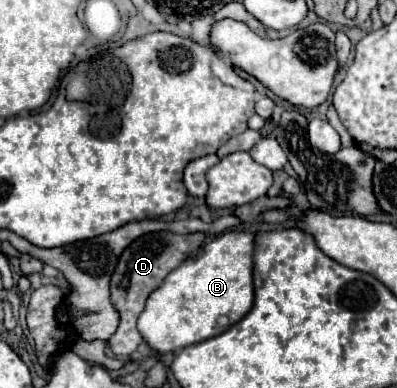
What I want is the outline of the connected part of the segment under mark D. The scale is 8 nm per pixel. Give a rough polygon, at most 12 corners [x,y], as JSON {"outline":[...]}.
{"outline":[[151,232],[131,242],[111,276],[121,314],[109,338],[117,358],[143,342],[147,296],[205,236]]}

